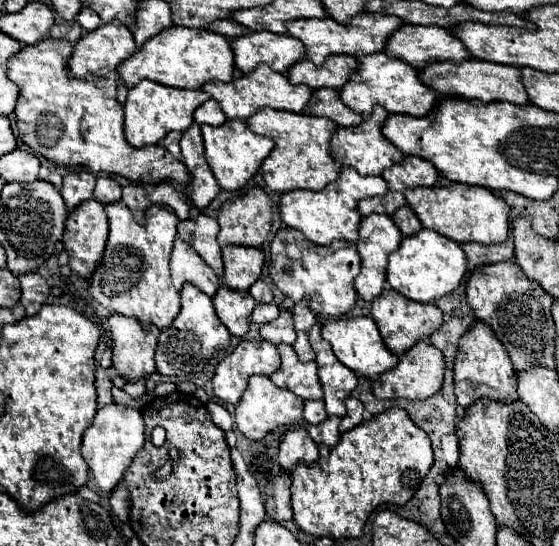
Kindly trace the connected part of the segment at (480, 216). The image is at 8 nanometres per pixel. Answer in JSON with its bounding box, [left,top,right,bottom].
[405,183,509,243]

